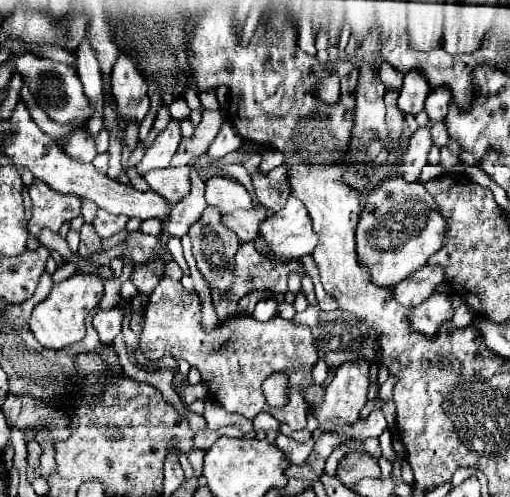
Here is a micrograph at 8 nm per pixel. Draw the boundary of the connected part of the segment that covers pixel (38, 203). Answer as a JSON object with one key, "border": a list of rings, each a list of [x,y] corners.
{"border":[[[34,180],[30,186],[30,199],[32,202],[32,217],[28,222],[31,234],[38,234],[40,228],[50,228],[58,232],[64,222],[80,216],[80,198],[68,194],[56,194],[50,190],[48,184]]]}

